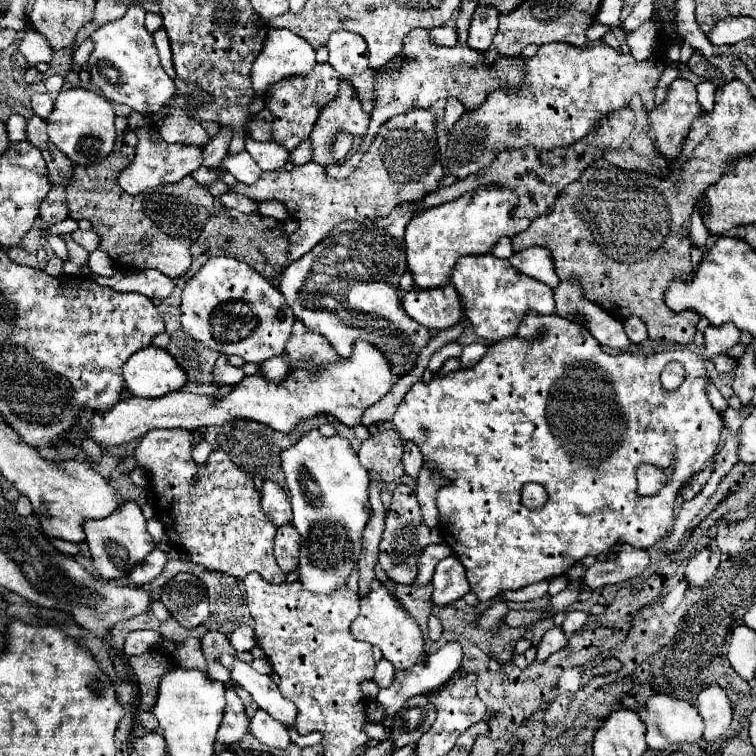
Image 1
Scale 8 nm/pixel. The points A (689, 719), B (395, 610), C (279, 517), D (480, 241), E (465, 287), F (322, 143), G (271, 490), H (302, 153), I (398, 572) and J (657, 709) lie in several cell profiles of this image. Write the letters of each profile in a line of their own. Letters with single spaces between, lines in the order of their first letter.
A J
B
C G
D
E
F
H
I

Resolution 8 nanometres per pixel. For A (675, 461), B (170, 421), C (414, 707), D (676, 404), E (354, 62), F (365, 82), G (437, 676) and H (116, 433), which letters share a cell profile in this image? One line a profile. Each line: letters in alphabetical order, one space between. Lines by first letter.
A D
B H
C
E
F
G

